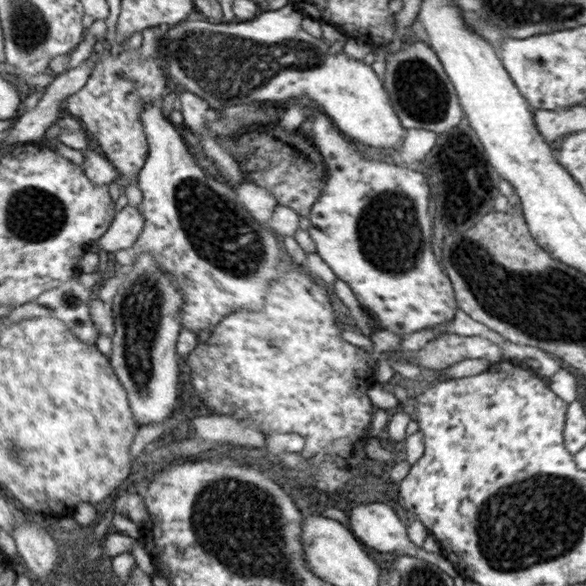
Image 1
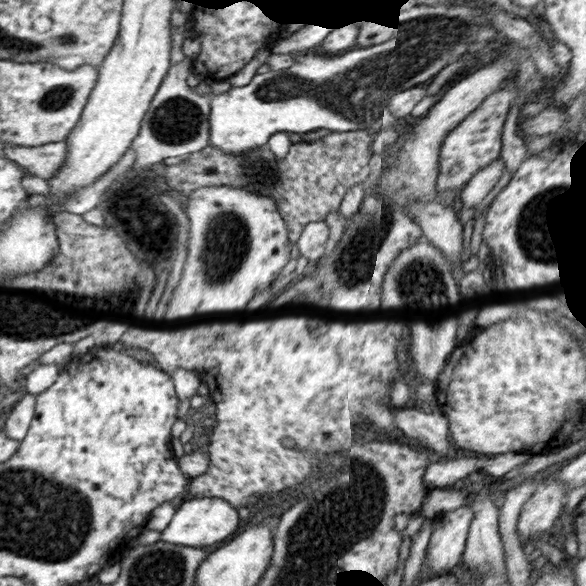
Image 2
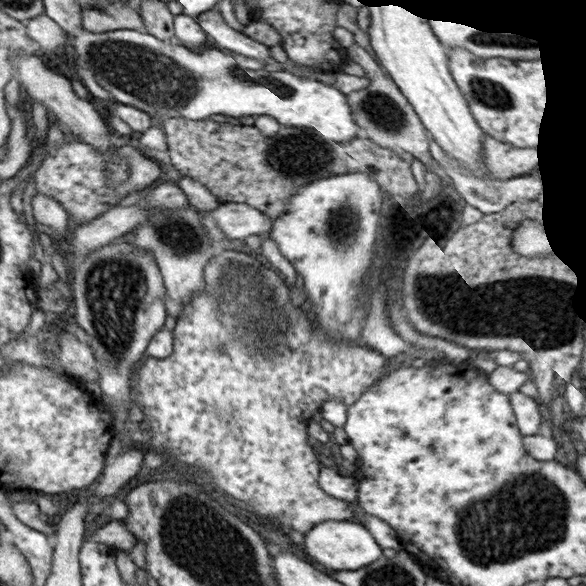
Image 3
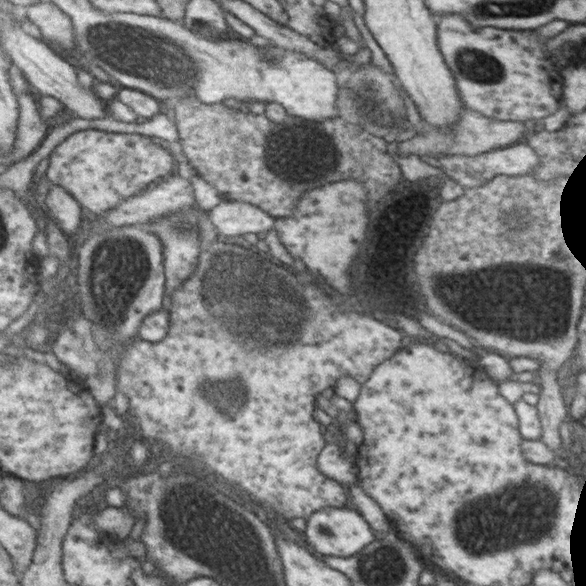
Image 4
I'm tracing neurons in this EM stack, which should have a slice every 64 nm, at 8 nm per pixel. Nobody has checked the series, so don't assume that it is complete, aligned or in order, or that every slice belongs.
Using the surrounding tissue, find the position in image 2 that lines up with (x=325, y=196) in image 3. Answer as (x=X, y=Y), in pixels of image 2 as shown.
(x=247, y=215)

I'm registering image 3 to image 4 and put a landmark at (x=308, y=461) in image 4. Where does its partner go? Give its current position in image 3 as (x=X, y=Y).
(x=304, y=481)

